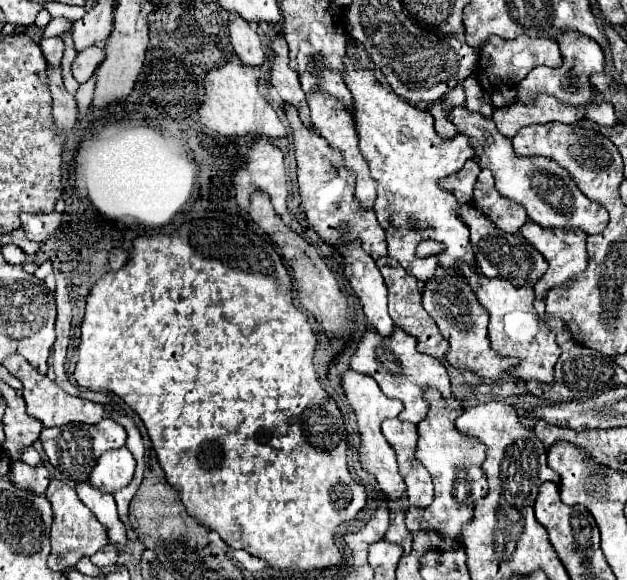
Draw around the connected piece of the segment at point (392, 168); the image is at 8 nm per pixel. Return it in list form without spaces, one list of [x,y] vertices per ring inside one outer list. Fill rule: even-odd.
[[[346,56],[344,66],[344,82],[348,84],[356,106],[354,116],[360,150],[368,160],[372,178],[378,182],[374,212],[386,232],[388,256],[396,258],[400,266],[420,282],[420,290],[424,288],[424,282],[432,280],[438,266],[450,270],[460,262],[466,262],[470,268],[476,268],[468,226],[458,214],[460,204],[454,194],[448,194],[448,190],[440,186],[442,178],[460,172],[466,160],[474,158],[476,152],[470,138],[466,134],[448,140],[440,138],[434,132],[434,118],[426,110],[414,108],[388,88],[382,88],[376,82],[376,76],[372,76],[374,72],[356,66],[352,58]],[[422,240],[440,242],[444,244],[444,250],[428,258],[418,258],[416,246]]]

